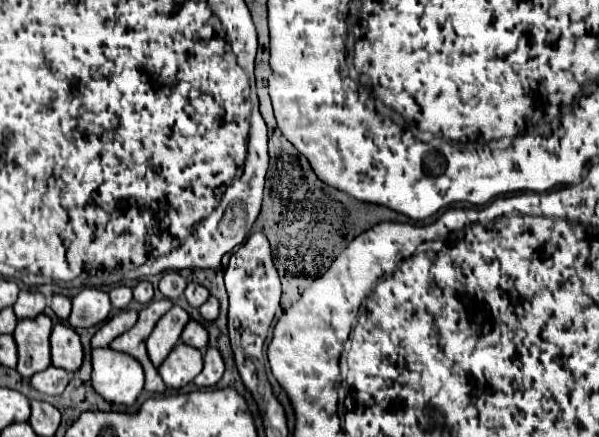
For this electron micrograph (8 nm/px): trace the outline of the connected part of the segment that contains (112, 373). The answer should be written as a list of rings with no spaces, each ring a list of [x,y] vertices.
[[[110,347],[92,349],[92,387],[110,403],[132,405],[140,391],[144,389],[144,371],[132,355],[124,355],[120,351],[112,351]]]

